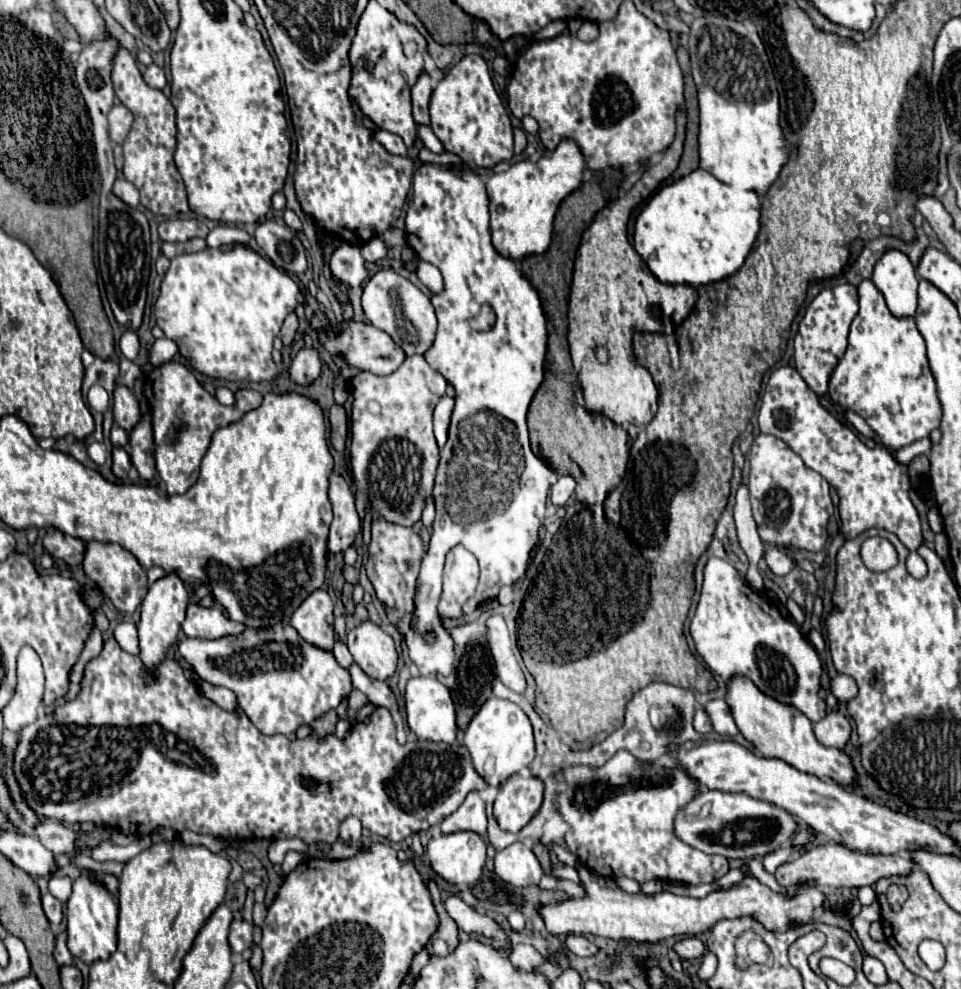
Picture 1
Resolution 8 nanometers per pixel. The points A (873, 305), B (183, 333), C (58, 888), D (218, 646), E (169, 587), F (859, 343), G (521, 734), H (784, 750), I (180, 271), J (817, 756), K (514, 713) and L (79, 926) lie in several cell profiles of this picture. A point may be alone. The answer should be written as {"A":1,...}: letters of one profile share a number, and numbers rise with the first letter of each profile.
{"A":1,"B":2,"C":3,"D":4,"E":5,"F":1,"G":6,"H":7,"I":2,"J":7,"K":6,"L":8}

